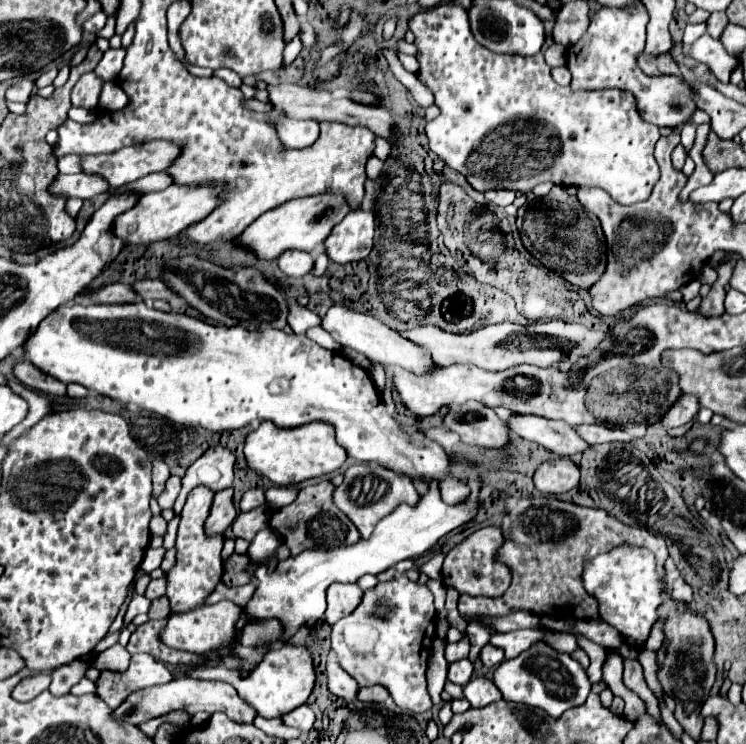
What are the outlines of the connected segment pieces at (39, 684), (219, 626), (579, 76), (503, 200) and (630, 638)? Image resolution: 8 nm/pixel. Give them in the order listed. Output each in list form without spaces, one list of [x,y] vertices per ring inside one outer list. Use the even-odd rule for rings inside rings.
[[[34,674],[34,676],[26,676],[22,678],[14,690],[12,696],[18,702],[28,702],[32,698],[36,698],[40,692],[44,692],[50,686],[50,674]]]
[[[222,600],[214,606],[202,604],[190,612],[180,612],[180,614],[172,612],[168,616],[166,628],[162,630],[162,642],[170,648],[186,650],[186,652],[194,652],[194,654],[206,654],[212,650],[220,650],[224,646],[230,646],[234,642],[234,638],[238,636],[238,630],[236,630],[238,614],[240,614],[240,608],[230,600]]]
[[[634,2],[628,8],[610,8],[602,6],[590,16],[588,32],[572,46],[568,46],[566,66],[572,74],[570,88],[572,90],[602,90],[602,88],[618,88],[628,90],[636,98],[636,108],[642,120],[656,126],[682,126],[692,118],[696,104],[690,96],[688,82],[680,82],[674,76],[646,76],[638,68],[640,50],[635,45],[645,45],[646,25],[649,21],[646,8],[640,2]]]
[[[496,190],[496,192],[486,192],[484,198],[488,204],[496,204],[496,206],[508,206],[514,202],[514,198],[518,196],[518,192],[510,192],[510,190]]]
[[[618,546],[606,554],[588,560],[582,572],[584,588],[598,600],[598,616],[606,624],[614,626],[624,642],[636,650],[642,650],[650,628],[658,620],[658,608],[664,604],[662,594],[670,594],[670,582],[656,572],[656,558],[648,548],[642,546]]]

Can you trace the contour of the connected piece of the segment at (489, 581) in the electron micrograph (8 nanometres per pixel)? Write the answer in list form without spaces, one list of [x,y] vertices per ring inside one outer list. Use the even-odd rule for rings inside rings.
[[[486,526],[470,534],[462,544],[456,544],[448,554],[442,564],[442,580],[446,586],[456,588],[460,594],[470,594],[470,596],[502,596],[506,588],[510,586],[510,570],[494,562],[496,550],[502,546],[502,532],[496,526]]]

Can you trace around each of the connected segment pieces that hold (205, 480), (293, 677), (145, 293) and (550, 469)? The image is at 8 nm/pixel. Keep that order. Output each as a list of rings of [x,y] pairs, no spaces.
[[[210,446],[184,474],[182,490],[177,497],[173,510],[180,514],[186,502],[188,492],[194,486],[208,486],[210,490],[218,492],[232,486],[234,480],[234,452],[224,446]]]
[[[295,637],[294,643],[288,642],[282,644],[280,648],[276,648],[276,650],[270,650],[264,656],[264,660],[250,672],[248,678],[234,676],[234,672],[230,672],[223,665],[196,667],[188,670],[186,676],[202,680],[230,682],[238,690],[238,694],[248,704],[252,704],[254,710],[264,718],[278,718],[278,716],[306,704],[306,700],[308,700],[308,696],[310,696],[310,692],[316,684],[316,670],[314,670],[314,664],[312,664],[312,654],[306,646],[306,639],[301,642],[301,640],[296,640]]]
[[[144,278],[132,284],[132,288],[136,290],[136,294],[144,300],[144,302],[152,302],[152,300],[170,300],[174,298],[174,292],[170,288],[164,288],[162,280],[152,280],[152,278]]]
[[[558,458],[552,462],[544,462],[536,468],[534,486],[544,494],[564,494],[578,486],[580,470],[570,458]]]

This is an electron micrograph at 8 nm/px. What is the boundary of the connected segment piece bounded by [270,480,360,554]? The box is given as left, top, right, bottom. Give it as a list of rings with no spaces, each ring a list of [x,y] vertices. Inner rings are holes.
[[[322,480],[314,486],[302,488],[292,504],[272,514],[270,528],[274,528],[282,536],[282,542],[290,548],[292,554],[300,554],[302,550],[308,548],[338,548],[360,540],[360,534],[354,528],[354,524],[334,506],[332,492],[334,492],[334,484]]]

